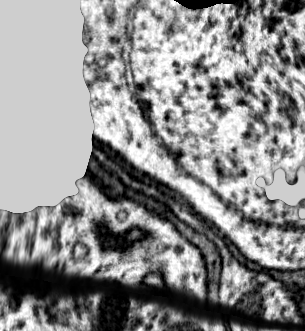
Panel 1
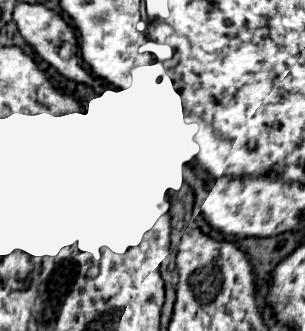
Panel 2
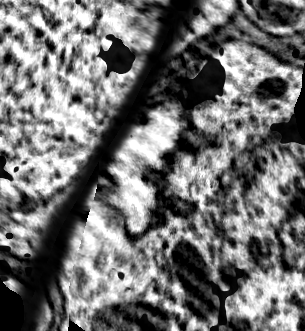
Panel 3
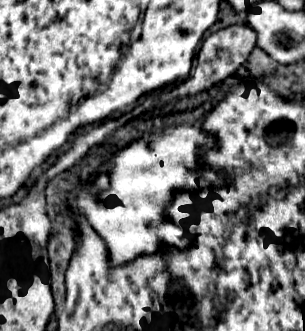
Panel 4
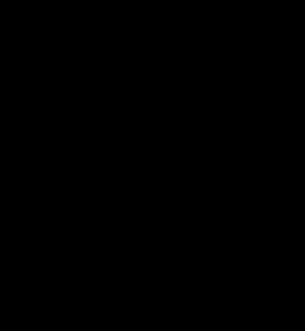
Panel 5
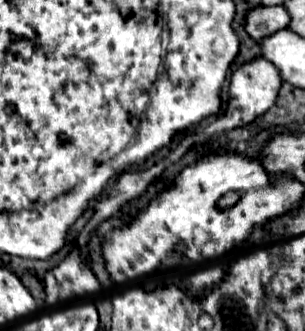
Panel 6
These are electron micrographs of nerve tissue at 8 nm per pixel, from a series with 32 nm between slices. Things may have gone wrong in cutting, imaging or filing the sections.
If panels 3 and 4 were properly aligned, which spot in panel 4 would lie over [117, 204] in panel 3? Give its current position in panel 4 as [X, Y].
[104, 226]

